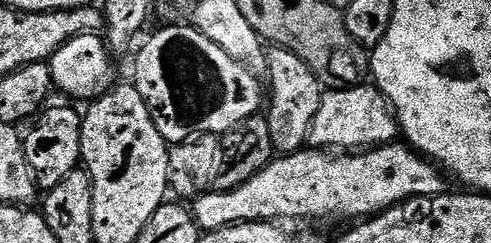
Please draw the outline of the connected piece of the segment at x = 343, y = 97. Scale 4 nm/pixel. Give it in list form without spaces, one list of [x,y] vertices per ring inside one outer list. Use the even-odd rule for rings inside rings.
[[[359,82],[323,91],[320,110],[316,110],[316,118],[310,127],[308,144],[323,150],[365,150],[380,144],[393,144],[399,136],[398,118],[382,91],[373,83]]]

